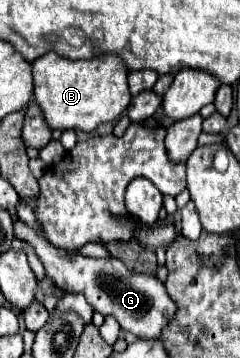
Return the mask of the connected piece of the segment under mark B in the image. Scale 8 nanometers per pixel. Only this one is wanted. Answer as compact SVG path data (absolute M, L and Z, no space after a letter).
M49 51L33 61L35 101L43 109L51 129L81 129L91 133L97 125L115 121L129 105L131 93L127 83L129 69L119 55L99 55L71 61Z

